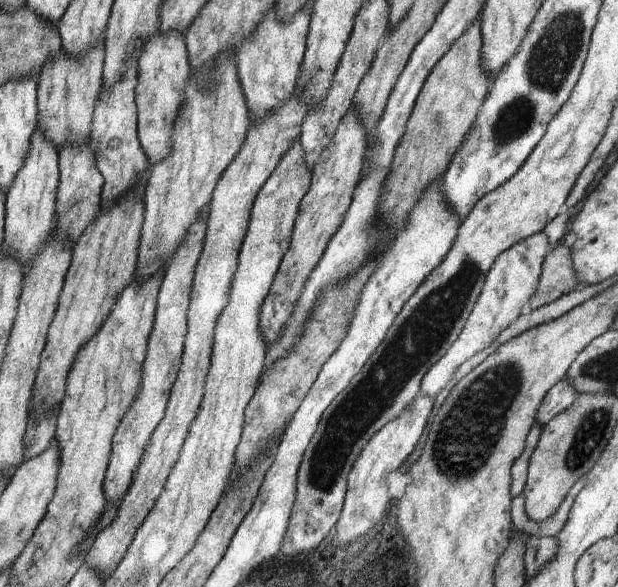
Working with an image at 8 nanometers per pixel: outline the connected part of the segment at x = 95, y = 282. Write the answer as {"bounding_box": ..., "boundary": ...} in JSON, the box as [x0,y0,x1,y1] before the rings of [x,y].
{"bounding_box":[24,186,145,461],"boundary":[[[141,186],[117,206],[111,206],[109,210],[101,209],[99,218],[74,245],[72,265],[66,276],[56,317],[48,330],[48,345],[45,347],[33,388],[28,430],[24,438],[25,461],[33,460],[49,450],[56,438],[61,402],[64,401],[69,374],[76,365],[77,354],[89,340],[101,332],[109,314],[117,306],[117,298],[121,298],[121,294],[132,285],[136,277],[145,222],[145,190],[145,186]]]}

